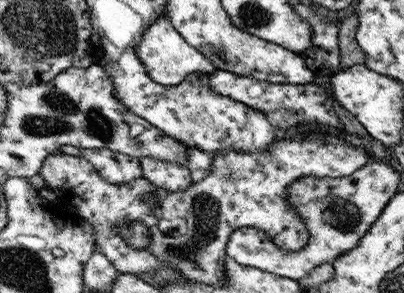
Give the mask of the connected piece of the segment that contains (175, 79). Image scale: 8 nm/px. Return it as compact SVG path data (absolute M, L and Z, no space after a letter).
M164 16L160 17L160 20L157 20L155 24L150 26L149 30L142 34L142 40L136 46L136 55L146 65L148 75L151 75L155 82L164 86L177 86L184 81L188 74L194 72L212 74L216 70L216 65L212 63L212 59L190 46L188 41L184 41L184 37L172 25L169 17Z

